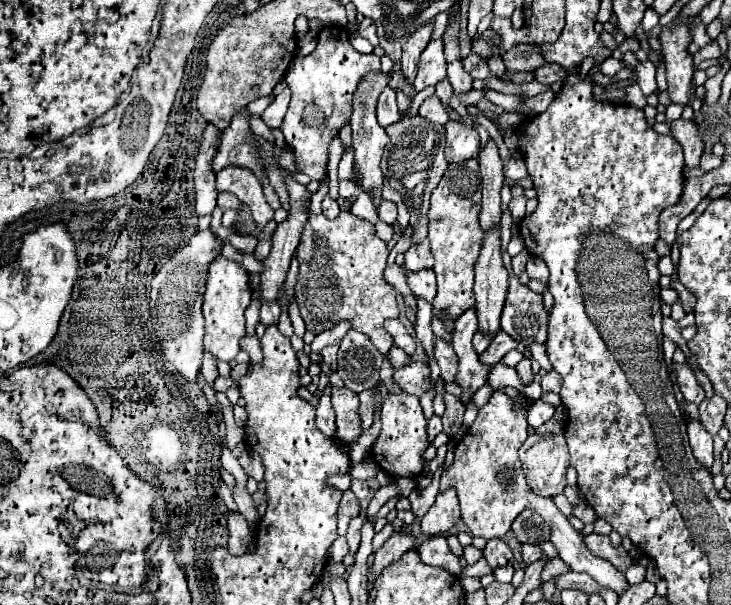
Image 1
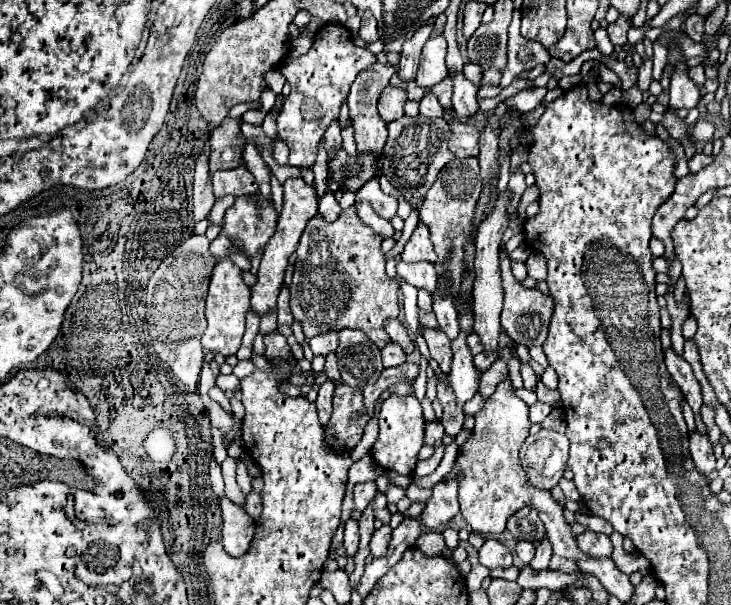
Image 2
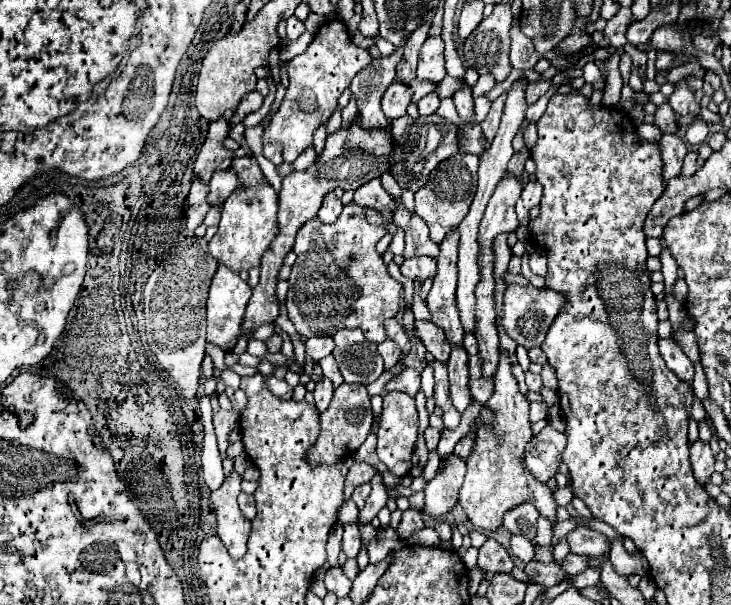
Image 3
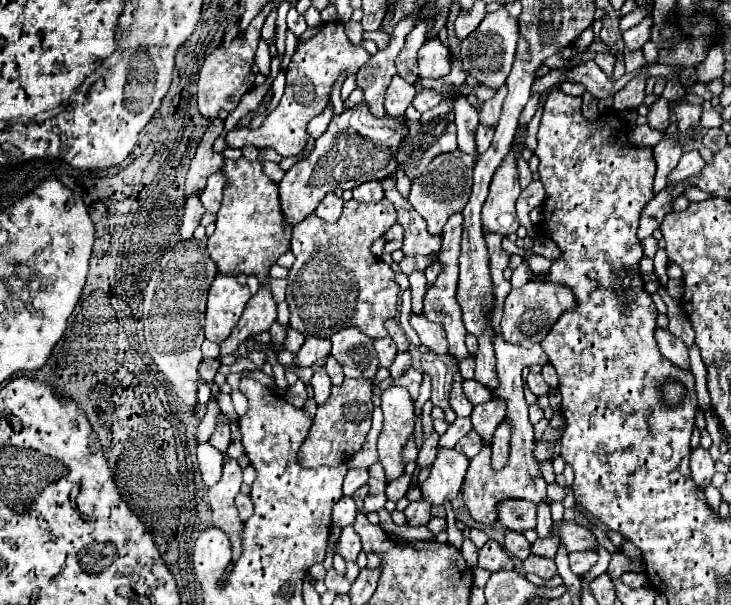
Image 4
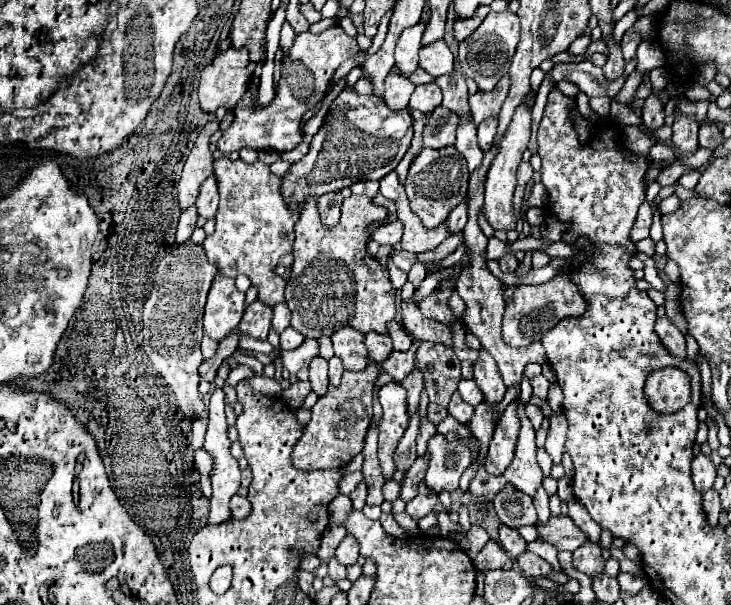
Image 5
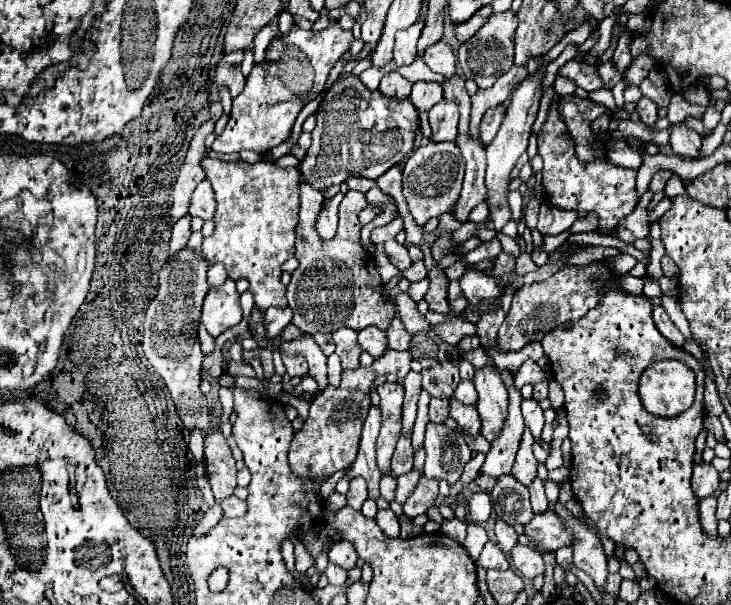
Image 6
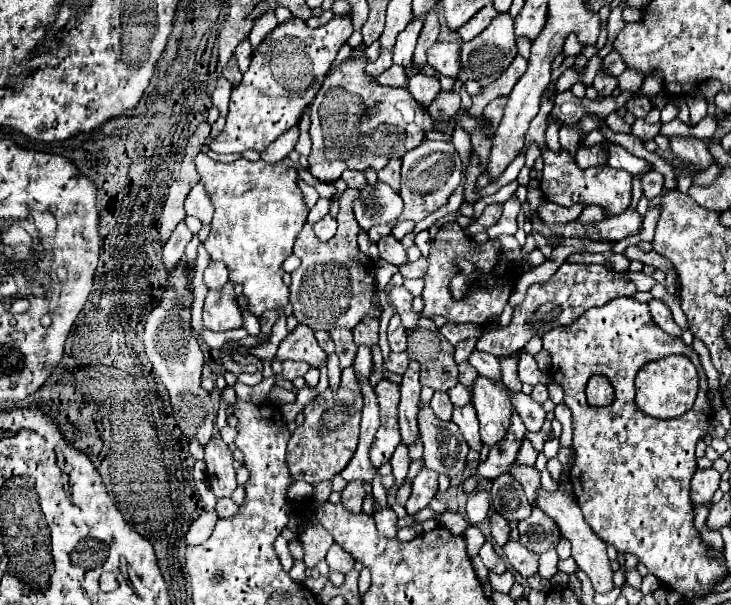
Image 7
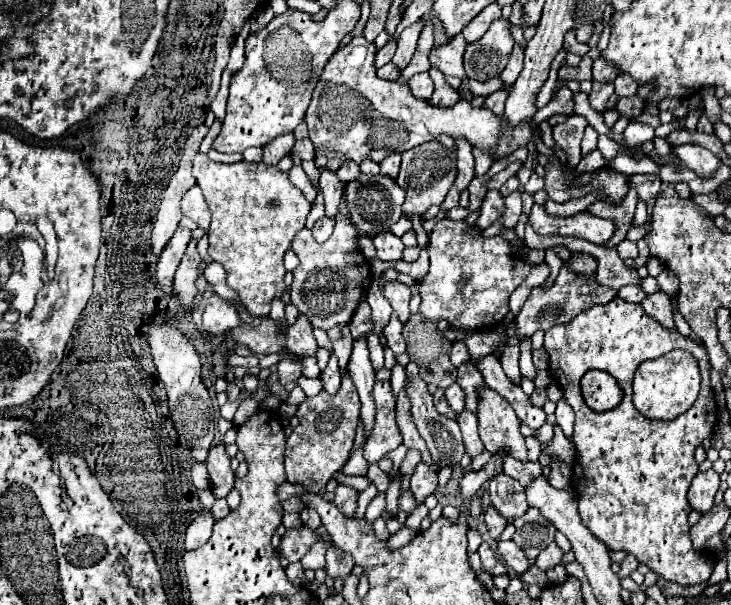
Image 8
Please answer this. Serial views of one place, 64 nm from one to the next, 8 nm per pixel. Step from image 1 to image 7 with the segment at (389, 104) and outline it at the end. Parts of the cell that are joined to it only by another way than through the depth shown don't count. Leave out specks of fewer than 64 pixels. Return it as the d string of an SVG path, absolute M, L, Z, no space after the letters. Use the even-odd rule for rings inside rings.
M390 66L386 72L382 72L378 78L376 78L380 84L388 84L388 86L406 86L408 84L408 76L404 72L402 66Z

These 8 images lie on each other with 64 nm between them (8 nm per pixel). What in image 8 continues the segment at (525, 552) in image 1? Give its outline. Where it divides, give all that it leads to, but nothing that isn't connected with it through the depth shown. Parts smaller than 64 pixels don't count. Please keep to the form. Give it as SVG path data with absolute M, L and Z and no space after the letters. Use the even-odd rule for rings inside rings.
M488 506L488 508L484 510L484 522L486 522L486 528L488 528L490 536L492 536L494 540L498 540L500 532L502 532L504 526L506 526L506 520L494 510L494 506Z

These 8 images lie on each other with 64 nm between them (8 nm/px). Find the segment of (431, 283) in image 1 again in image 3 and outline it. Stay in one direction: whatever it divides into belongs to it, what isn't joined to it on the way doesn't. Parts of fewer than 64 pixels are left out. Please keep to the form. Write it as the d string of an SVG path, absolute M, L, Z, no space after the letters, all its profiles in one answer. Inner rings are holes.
M430 256L408 258L408 260L404 260L400 270L410 280L414 280L414 278L426 280L426 278L432 278L436 274L436 258L430 258Z

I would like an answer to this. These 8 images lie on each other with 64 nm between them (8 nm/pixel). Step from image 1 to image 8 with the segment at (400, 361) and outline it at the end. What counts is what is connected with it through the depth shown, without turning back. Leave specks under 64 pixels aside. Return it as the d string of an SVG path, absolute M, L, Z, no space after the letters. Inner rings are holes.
M360 300L358 308L356 308L356 316L352 316L352 324L348 324L350 332L352 332L352 338L360 338L360 336L366 336L370 330L372 330L372 318L370 318L370 306L364 300Z

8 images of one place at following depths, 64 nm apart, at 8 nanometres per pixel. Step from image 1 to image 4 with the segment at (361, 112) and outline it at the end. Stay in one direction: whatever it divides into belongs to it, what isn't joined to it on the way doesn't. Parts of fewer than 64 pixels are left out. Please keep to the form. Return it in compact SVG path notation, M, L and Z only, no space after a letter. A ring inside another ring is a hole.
M412 12L408 16L404 16L392 30L392 38L390 44L384 50L378 50L374 56L370 56L368 64L364 64L364 68L358 70L358 86L364 88L364 100L370 106L370 110L376 116L384 114L384 94L386 88L392 80L392 76L396 74L396 66L394 60L404 44L406 34L416 26L418 14Z

